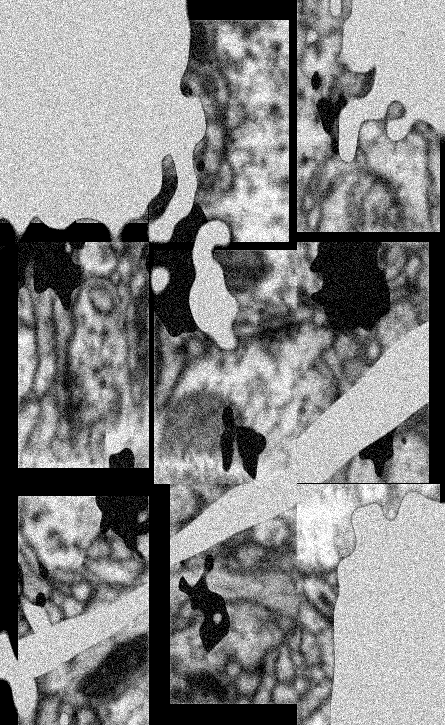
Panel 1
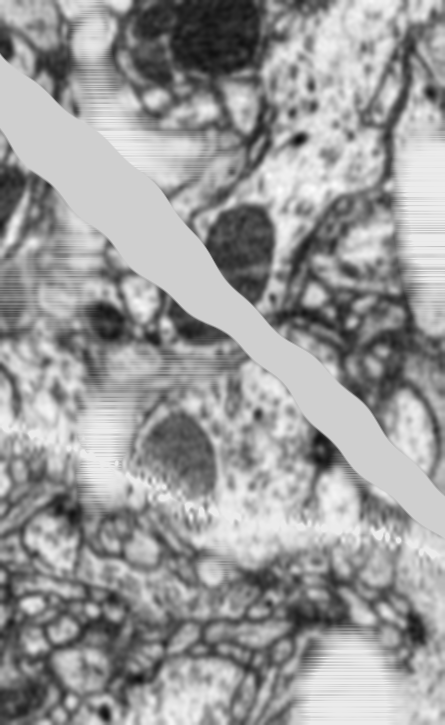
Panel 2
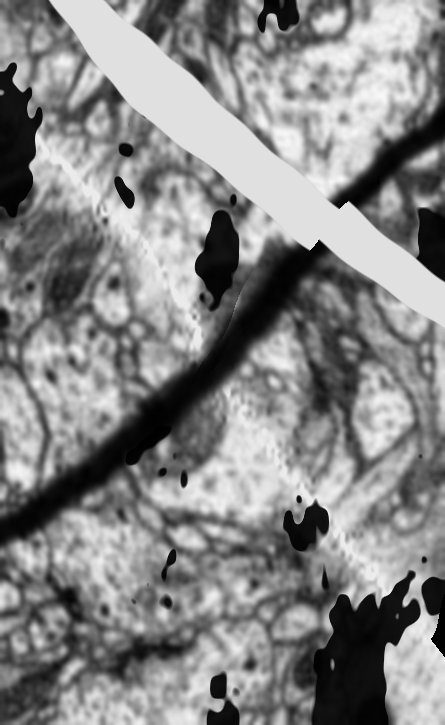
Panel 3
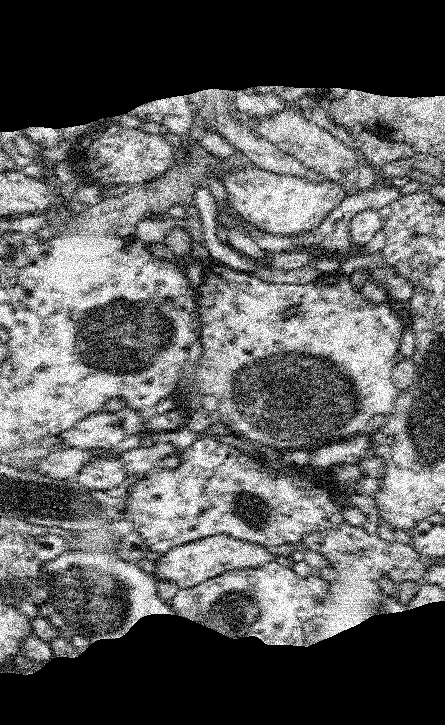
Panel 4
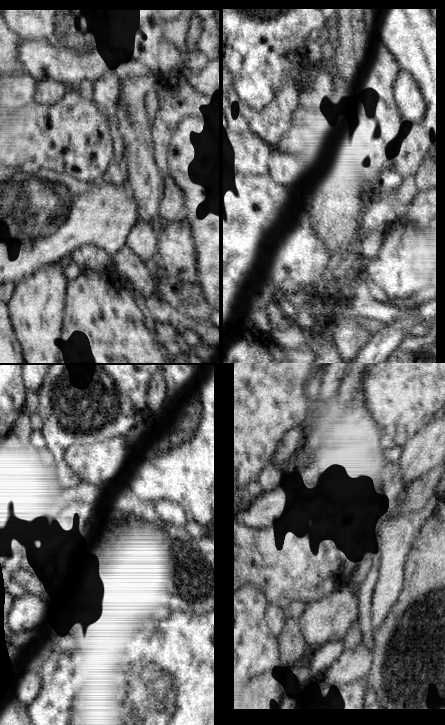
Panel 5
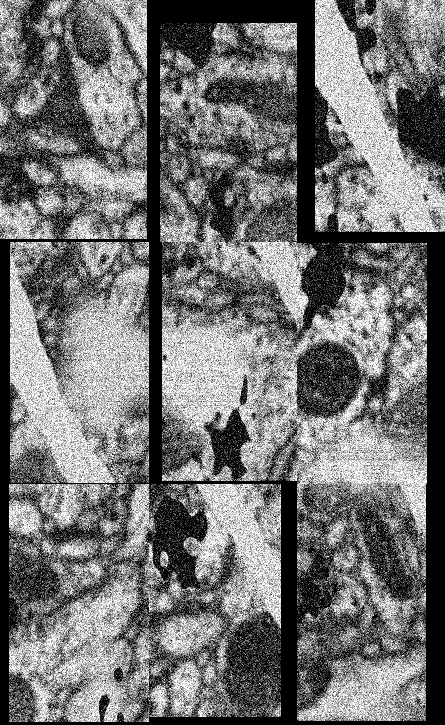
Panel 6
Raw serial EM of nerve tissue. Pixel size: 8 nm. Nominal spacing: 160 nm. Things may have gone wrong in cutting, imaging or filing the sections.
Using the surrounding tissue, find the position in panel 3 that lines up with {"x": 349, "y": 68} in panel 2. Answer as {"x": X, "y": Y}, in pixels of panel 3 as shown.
{"x": 379, "y": 72}

